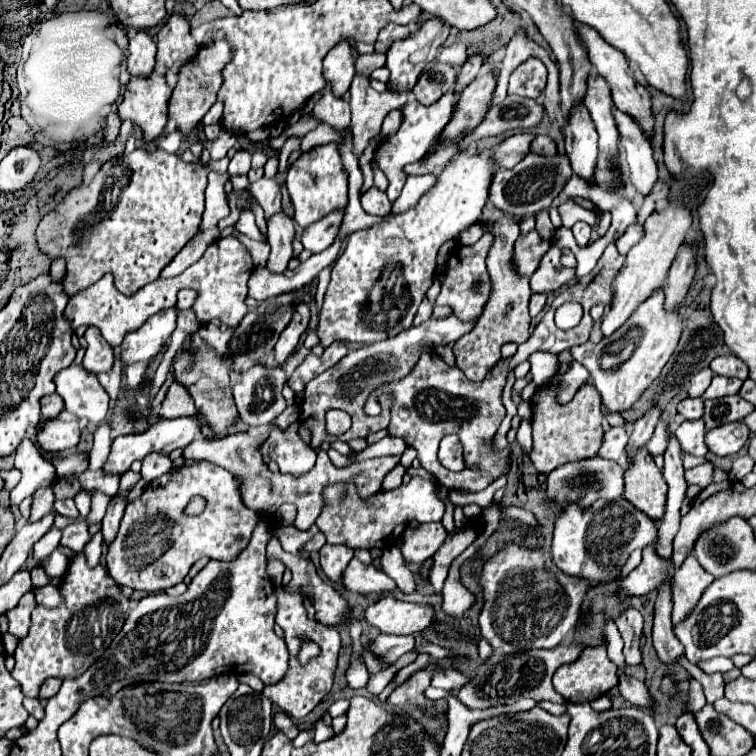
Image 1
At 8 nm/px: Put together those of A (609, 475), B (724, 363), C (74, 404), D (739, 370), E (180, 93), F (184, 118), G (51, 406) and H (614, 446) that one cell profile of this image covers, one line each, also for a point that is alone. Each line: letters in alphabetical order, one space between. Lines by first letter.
A
B D
C
E F
G
H

